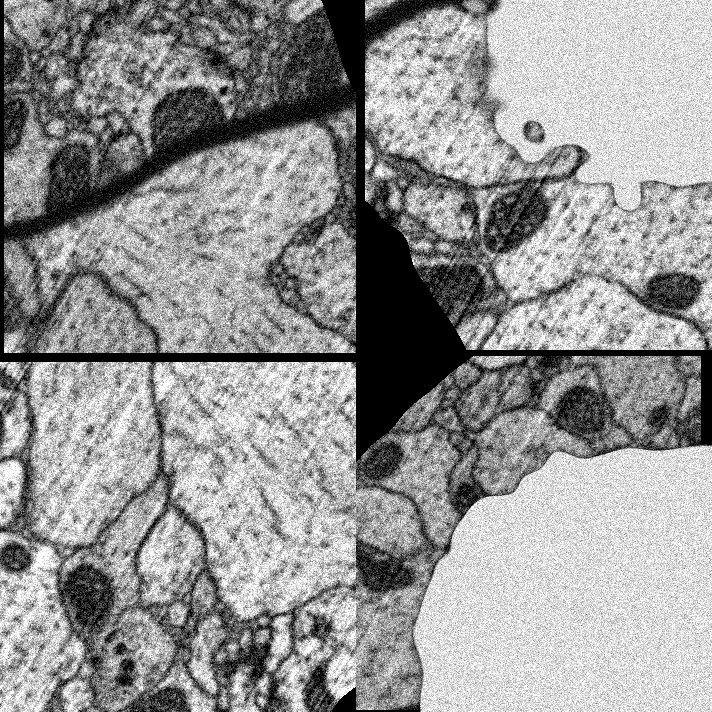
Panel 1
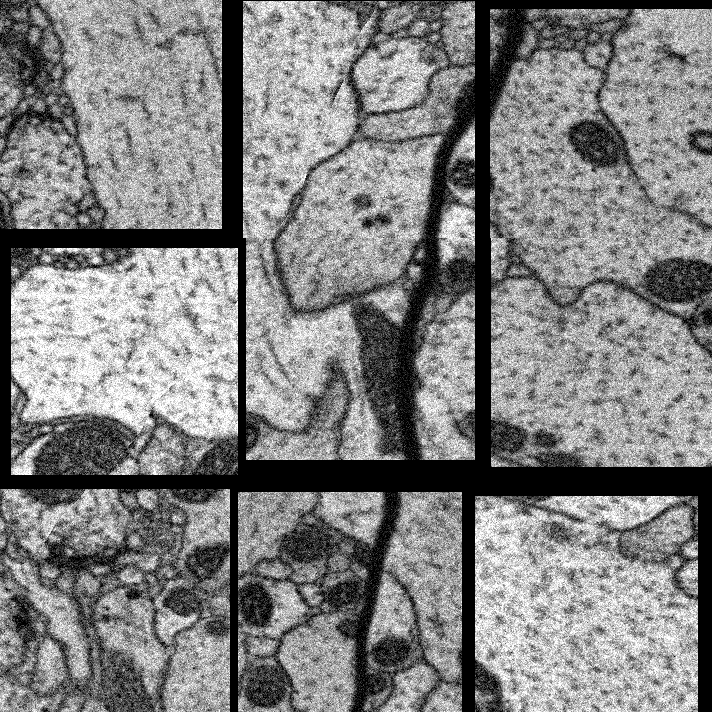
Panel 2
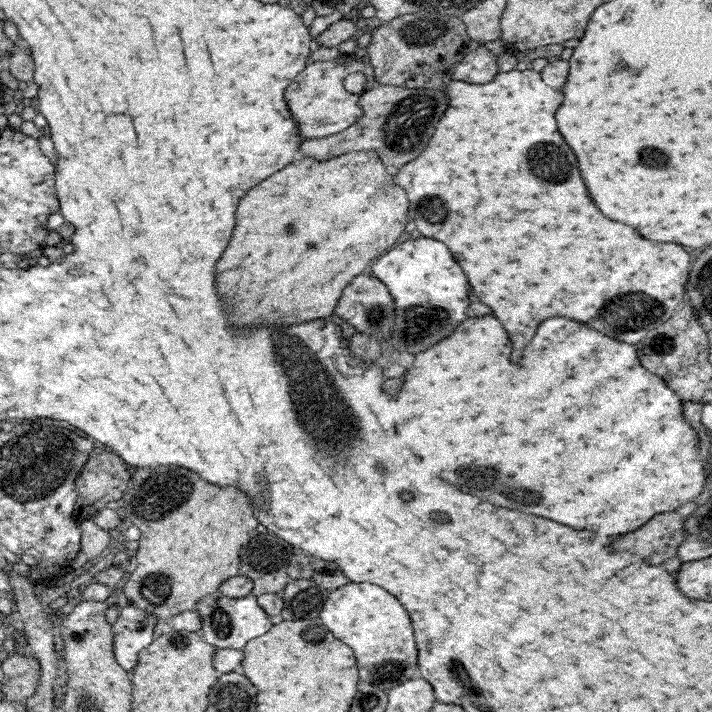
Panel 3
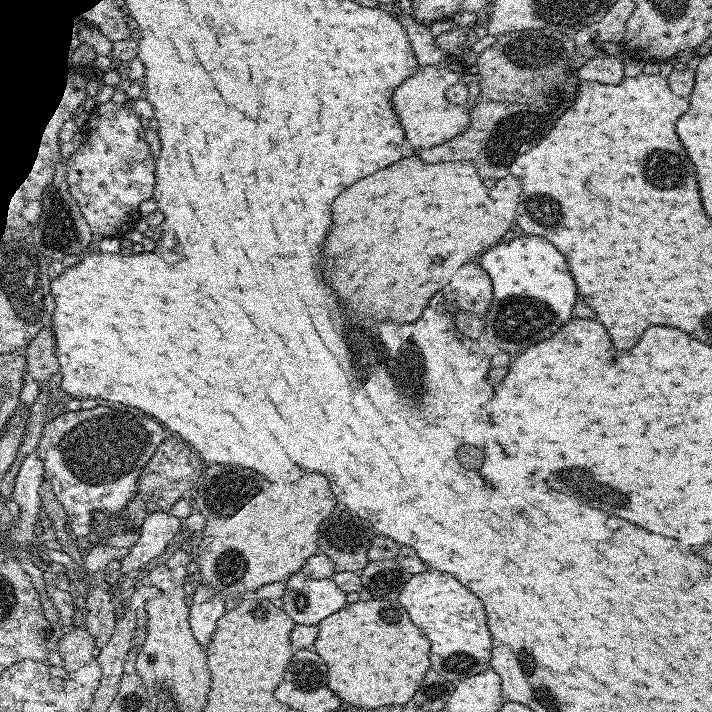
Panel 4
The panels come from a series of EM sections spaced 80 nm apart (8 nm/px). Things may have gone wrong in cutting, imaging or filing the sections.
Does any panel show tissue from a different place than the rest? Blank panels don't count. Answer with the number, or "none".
none

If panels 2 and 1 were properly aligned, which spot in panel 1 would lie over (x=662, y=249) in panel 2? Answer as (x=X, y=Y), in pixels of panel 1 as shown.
(x=546, y=232)

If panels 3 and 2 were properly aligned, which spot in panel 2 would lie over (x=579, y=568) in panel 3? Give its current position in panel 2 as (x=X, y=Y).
(x=587, y=562)

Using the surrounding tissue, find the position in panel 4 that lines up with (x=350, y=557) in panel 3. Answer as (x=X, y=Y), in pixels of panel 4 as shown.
(x=429, y=543)

